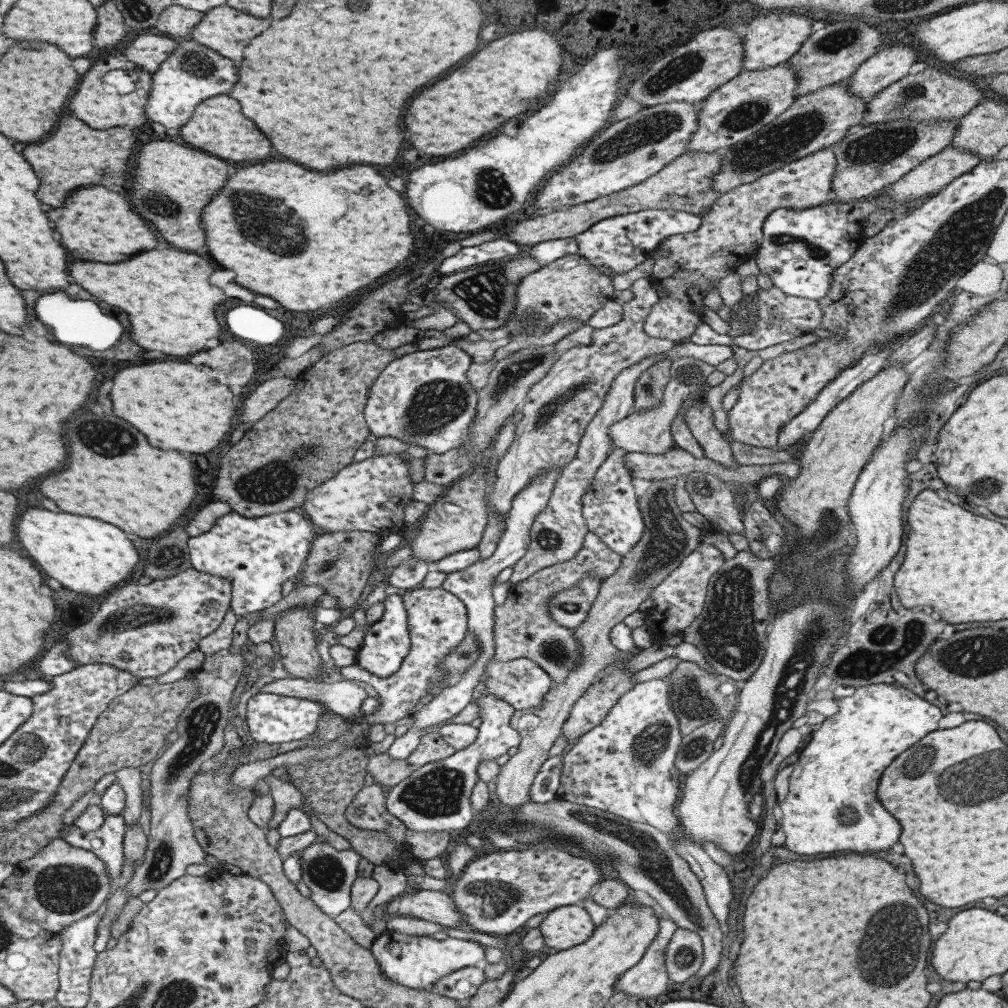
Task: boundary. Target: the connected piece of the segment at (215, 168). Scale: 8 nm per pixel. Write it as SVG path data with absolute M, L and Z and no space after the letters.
M163 139L150 141L134 154L132 186L128 190L132 210L152 222L166 242L186 250L202 248L206 244L203 208L224 186L233 169L231 162L194 146Z

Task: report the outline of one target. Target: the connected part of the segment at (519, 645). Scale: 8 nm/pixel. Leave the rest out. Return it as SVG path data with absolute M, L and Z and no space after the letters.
M589 532L584 539L582 550L576 558L547 566L531 577L513 583L508 591L504 604L495 605L494 609L494 642L495 658L499 662L508 662L517 658L529 658L549 675L552 682L563 683L569 672L581 663L581 646L573 636L573 629L560 626L554 622L547 610L551 596L556 591L576 586L576 583L588 575L598 577L601 582L615 573L621 565L623 556L612 551L600 538Z

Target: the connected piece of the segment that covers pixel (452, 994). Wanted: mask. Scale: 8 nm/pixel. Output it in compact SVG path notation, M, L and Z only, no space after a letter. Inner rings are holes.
M483 965L469 966L442 977L430 990L454 1000L465 1001L476 994L485 980Z

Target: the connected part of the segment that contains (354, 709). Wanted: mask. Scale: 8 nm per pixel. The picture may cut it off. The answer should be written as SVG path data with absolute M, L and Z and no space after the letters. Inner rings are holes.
M304 678L269 679L254 681L250 691L322 702L332 712L347 718L360 714L361 703L367 696L366 691L356 681L346 679L334 683Z

